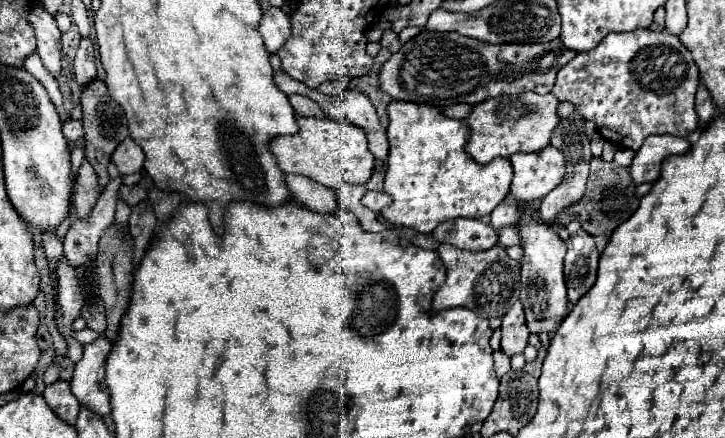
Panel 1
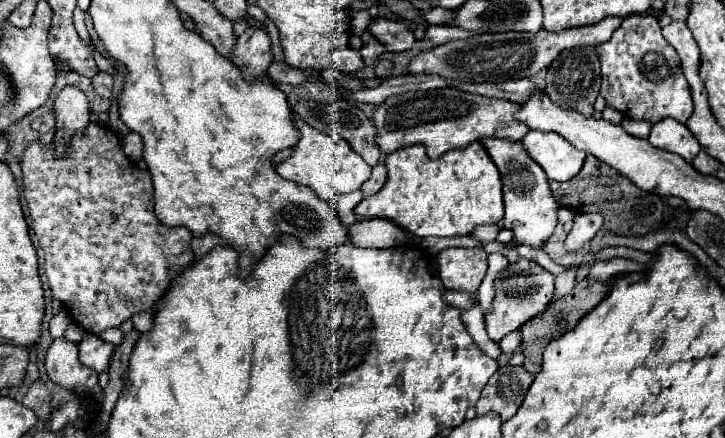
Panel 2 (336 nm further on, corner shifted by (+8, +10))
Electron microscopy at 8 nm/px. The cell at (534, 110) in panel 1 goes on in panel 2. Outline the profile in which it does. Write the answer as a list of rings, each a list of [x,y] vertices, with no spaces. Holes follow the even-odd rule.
[[[436,88],[428,92],[404,92],[386,98],[374,112],[372,124],[376,128],[376,142],[384,152],[394,152],[402,146],[424,144],[430,158],[438,158],[448,150],[466,148],[482,138],[502,138],[518,142],[528,126],[516,122],[514,114],[520,104],[510,100],[486,98],[480,94],[462,92],[458,88]]]

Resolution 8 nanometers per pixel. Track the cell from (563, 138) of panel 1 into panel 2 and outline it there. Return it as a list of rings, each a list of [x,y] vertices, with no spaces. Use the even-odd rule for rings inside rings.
[[[590,46],[564,50],[548,68],[546,88],[544,88],[548,98],[552,98],[552,102],[556,104],[564,104],[564,106],[572,106],[572,110],[580,110],[580,114],[584,114],[586,118],[590,118],[594,112],[592,104],[598,96],[598,90],[600,90],[600,62],[594,48]]]

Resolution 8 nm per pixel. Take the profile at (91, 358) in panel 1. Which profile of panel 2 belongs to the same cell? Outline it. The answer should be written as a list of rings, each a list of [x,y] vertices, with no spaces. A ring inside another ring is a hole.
[[[86,334],[82,338],[82,342],[78,344],[78,356],[80,362],[84,366],[88,366],[90,370],[94,370],[96,374],[102,374],[108,370],[110,364],[110,356],[112,356],[114,346],[108,342],[102,342],[98,336],[94,334]]]

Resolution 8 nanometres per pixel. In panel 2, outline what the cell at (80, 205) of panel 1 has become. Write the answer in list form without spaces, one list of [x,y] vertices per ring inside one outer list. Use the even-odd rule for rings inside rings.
[[[64,88],[54,100],[56,112],[56,134],[54,134],[54,152],[62,158],[68,152],[70,140],[74,134],[84,132],[90,124],[90,110],[84,92],[78,88]]]

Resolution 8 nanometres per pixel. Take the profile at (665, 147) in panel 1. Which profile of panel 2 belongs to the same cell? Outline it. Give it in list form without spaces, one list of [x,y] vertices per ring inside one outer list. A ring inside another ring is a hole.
[[[664,118],[652,126],[648,142],[660,150],[680,154],[686,162],[692,162],[700,150],[698,140],[686,128],[686,124],[676,122],[672,118]]]

